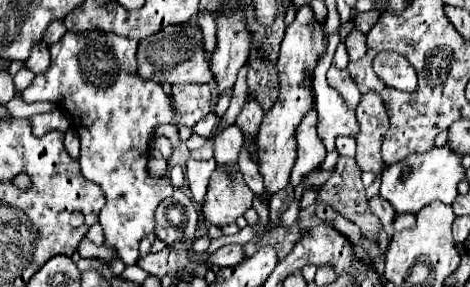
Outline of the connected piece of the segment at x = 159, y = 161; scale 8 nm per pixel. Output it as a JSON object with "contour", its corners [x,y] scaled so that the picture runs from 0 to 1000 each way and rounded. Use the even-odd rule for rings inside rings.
{"contour":[[[323,519],[315,551],[315,599],[323,617],[343,617],[355,592],[355,561],[336,523]]]}

